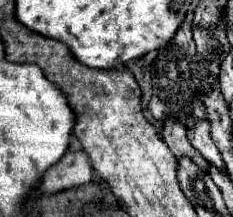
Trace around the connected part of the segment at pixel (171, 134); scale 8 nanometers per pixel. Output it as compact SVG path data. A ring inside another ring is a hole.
M168 119L164 123L164 133L162 133L162 139L170 145L170 151L174 153L174 157L190 157L202 171L208 173L208 161L190 145L188 141L188 135L186 135L186 129L182 125L178 125L178 121L172 121Z

